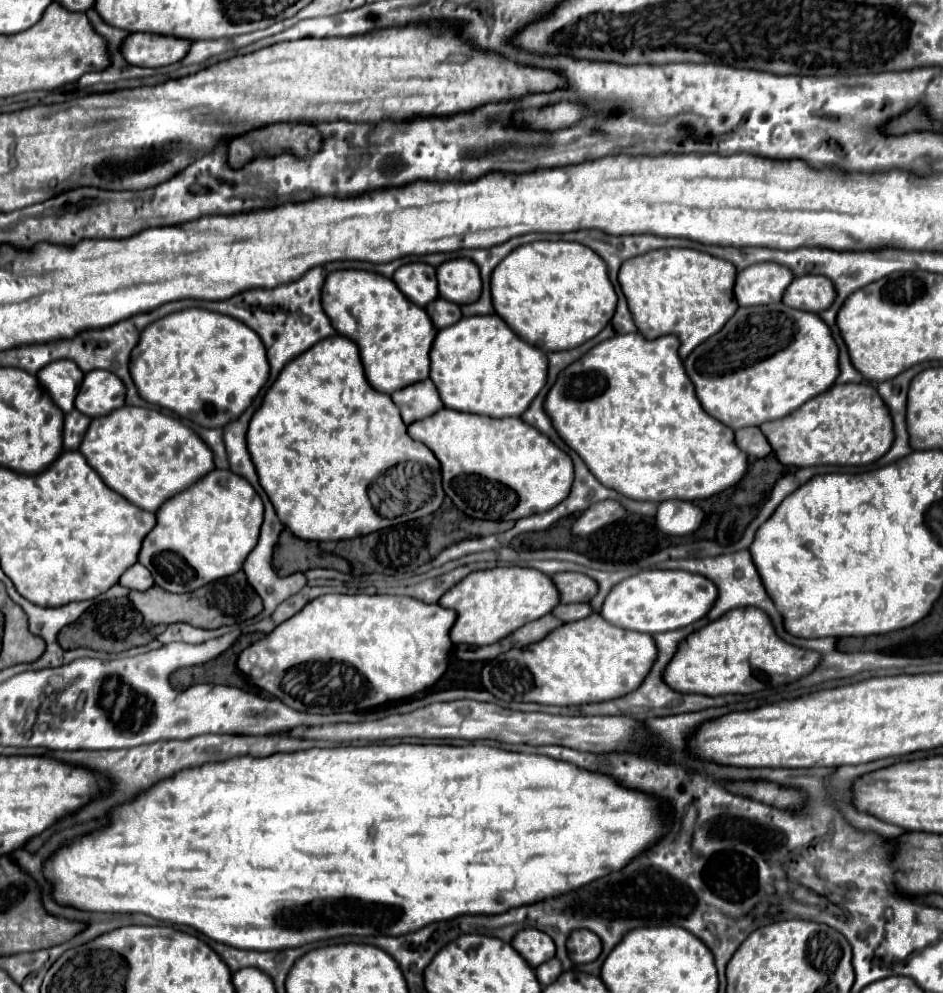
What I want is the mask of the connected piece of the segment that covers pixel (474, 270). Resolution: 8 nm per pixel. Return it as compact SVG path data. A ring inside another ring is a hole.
M451 259L437 267L439 297L453 301L457 305L475 303L481 295L481 277L479 267L467 259Z

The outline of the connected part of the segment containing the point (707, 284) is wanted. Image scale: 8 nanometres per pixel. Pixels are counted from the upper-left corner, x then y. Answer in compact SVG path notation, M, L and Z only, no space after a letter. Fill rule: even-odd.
M657 249L627 259L619 283L627 297L639 333L647 339L675 335L681 341L679 357L685 359L699 343L715 335L739 309L733 285L735 265L695 249Z

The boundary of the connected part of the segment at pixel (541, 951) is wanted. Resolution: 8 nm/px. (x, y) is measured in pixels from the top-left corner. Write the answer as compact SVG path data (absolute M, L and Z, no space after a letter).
M523 929L519 931L511 945L523 955L523 959L531 965L537 967L543 961L551 959L555 955L555 943L551 941L551 937L547 937L547 933L539 931L539 929Z

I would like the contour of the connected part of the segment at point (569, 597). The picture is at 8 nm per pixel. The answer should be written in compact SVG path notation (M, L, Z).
M555 573L551 579L555 581L563 603L587 603L599 591L599 585L583 573Z

